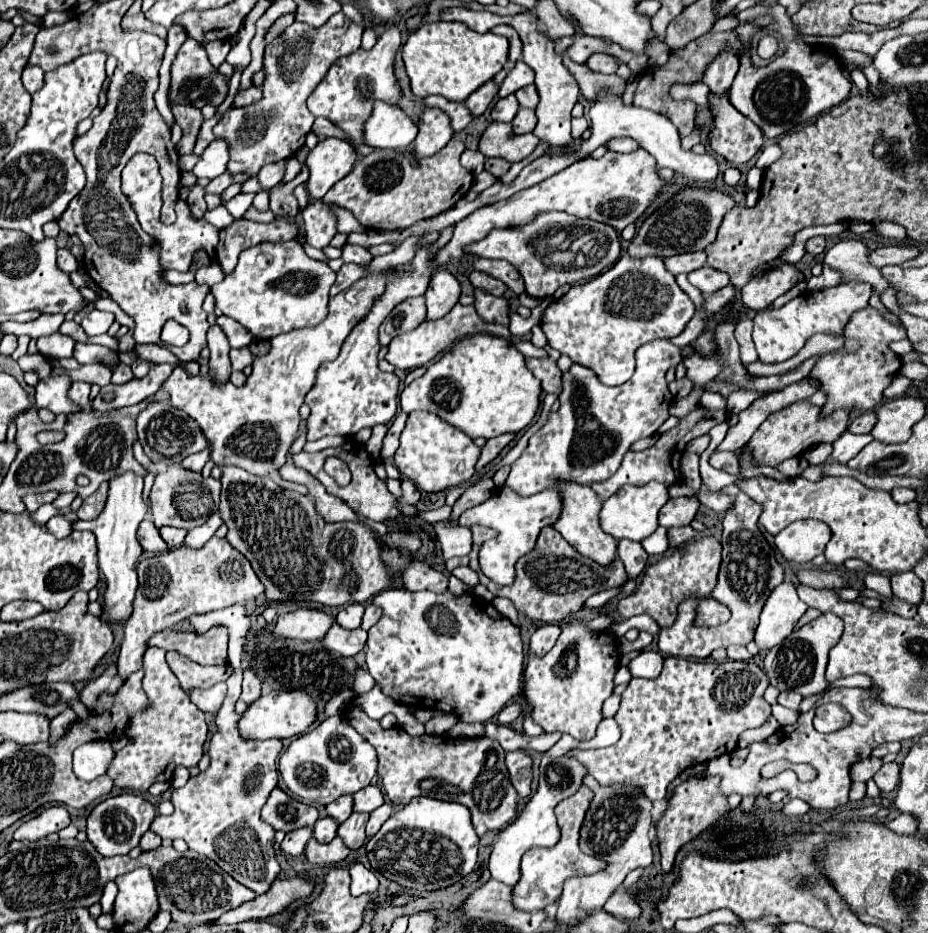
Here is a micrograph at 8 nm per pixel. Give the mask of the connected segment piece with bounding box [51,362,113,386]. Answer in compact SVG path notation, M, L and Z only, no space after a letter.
M93 362L93 364L85 364L81 366L79 370L67 370L67 368L59 368L55 366L53 376L59 376L59 374L69 374L71 380L85 380L89 384L99 384L99 386L105 386L105 384L111 383L112 370L101 362Z

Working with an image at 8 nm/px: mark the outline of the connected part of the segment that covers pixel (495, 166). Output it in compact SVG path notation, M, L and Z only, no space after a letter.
M487 158L485 160L485 170L491 172L493 176L503 176L509 170L509 162L505 162L503 158Z

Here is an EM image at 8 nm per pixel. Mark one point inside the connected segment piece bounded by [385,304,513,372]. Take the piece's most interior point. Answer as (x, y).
(419, 346)

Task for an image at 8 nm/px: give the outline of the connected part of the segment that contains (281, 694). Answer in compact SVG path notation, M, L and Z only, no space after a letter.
M277 690L259 696L239 718L239 734L241 738L255 738L255 740L269 740L269 738L291 738L307 730L307 726L315 720L315 702L299 692L299 690Z

